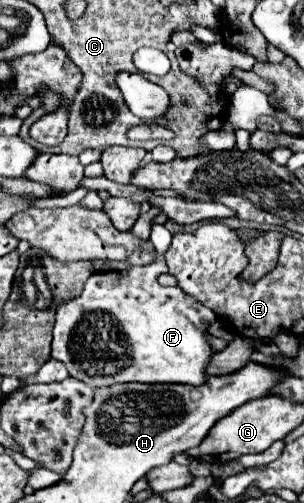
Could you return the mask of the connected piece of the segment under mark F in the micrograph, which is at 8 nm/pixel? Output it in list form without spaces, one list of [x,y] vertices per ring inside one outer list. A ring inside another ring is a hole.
[[[153,224],[151,242],[157,250],[153,264],[93,274],[85,282],[83,294],[57,310],[53,332],[55,352],[51,356],[67,366],[69,376],[91,388],[117,382],[189,386],[207,382],[207,366],[215,350],[205,334],[217,316],[179,288],[165,288],[157,282],[159,274],[167,270],[161,256],[171,244],[171,232],[163,224]],[[107,362],[115,362],[119,372],[113,376],[105,374]]]

